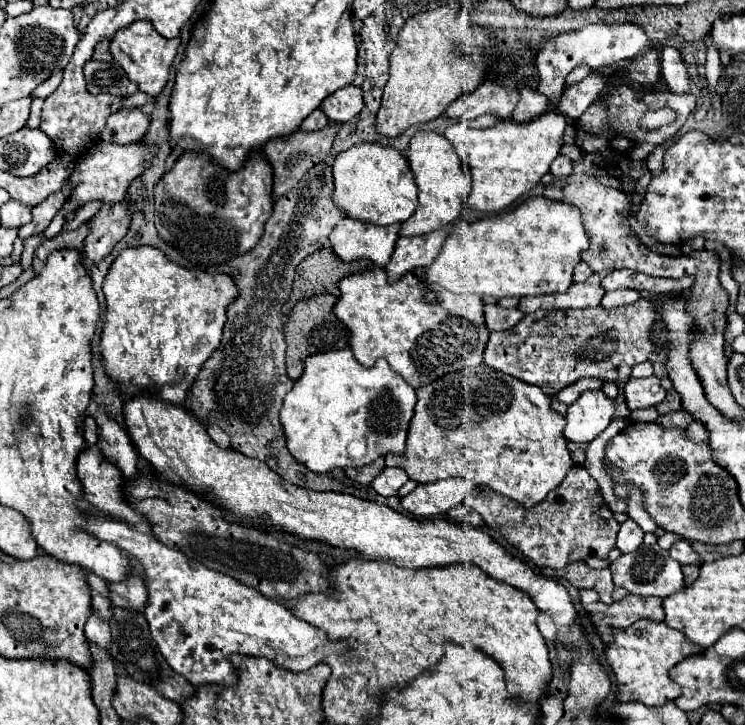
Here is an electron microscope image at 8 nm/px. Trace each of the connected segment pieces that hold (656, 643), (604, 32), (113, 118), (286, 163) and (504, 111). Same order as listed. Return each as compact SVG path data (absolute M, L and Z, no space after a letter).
M639 620L629 628L613 632L613 644L605 648L605 660L617 678L617 702L641 702L645 706L661 706L681 694L667 672L681 660L691 656L691 644L679 630L669 628L665 622Z
M587 24L581 30L559 34L547 42L541 44L541 50L537 54L537 70L539 70L539 86L537 92L551 98L553 106L559 104L561 92L565 88L565 76L577 68L577 66L589 66L591 70L601 70L601 66L613 66L623 60L631 60L639 56L641 52L651 48L651 40L637 24Z
M123 108L109 116L107 126L101 134L103 142L117 142L117 144L131 144L145 136L149 128L151 116L143 114L139 108Z
M329 124L327 128L323 128L319 132L303 132L303 130L297 130L297 132L289 134L289 136L273 138L273 140L269 140L263 146L265 156L267 156L269 164L273 166L273 194L275 194L275 198L279 198L285 192L289 192L289 188L293 188L303 178L303 174L309 168L313 168L317 162L323 162L329 156L333 138L335 138L335 134L337 134L339 128L341 128L341 124Z
M491 82L481 84L469 94L459 96L449 108L447 116L457 120L473 120L481 114L493 114L497 118L511 118L513 108L519 102L519 92L509 88L497 88Z

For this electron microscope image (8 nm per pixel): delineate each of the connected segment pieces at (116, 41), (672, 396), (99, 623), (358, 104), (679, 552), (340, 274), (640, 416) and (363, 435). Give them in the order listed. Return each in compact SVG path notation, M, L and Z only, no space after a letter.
M149 20L131 22L127 28L121 28L117 32L117 36L111 38L111 44L109 44L109 52L113 54L115 62L139 86L139 90L149 96L159 96L159 92L165 88L169 68L177 54L177 48L179 48L179 38L167 40L167 38L159 36Z
M669 390L669 392L667 392L667 396L665 396L665 400L663 400L661 404L657 404L655 408L657 408L657 412L659 412L659 414L677 412L677 410L681 410L681 398L679 398L679 394L677 394L675 390Z
M95 610L91 612L91 616L89 616L89 618L87 618L87 622L85 622L85 636L87 636L91 642L99 644L101 648L109 650L109 644L111 644L109 624L107 624L105 620L101 620L101 618L99 618L99 614L97 614Z
M345 86L327 96L321 104L331 122L349 122L363 110L363 92L359 86Z
M677 540L671 548L669 554L673 560L677 560L679 564L699 564L699 554L691 548L691 544L687 540Z
M319 250L311 256L307 256L299 268L295 270L295 284L289 300L283 304L283 312L289 314L291 308L309 296L329 292L333 296L339 296L339 280L363 270L373 268L369 260L357 260L357 262L343 262L339 260L331 250Z
M645 408L639 412L629 412L631 420L643 420L643 422L655 422L659 418L659 414L655 412L655 408Z
M349 348L313 354L303 362L303 376L295 380L291 392L283 400L279 420L285 432L287 450L299 464L305 464L311 472L325 474L333 468L351 468L371 464L375 458L385 454L401 454L405 450L409 422L413 418L417 396L413 388L395 374L389 364L379 358L371 368L361 366Z

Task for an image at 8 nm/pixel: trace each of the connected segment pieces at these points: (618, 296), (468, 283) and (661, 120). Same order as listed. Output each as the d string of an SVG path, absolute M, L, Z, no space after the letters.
M613 290L613 292L605 292L605 296L601 300L601 306L603 308L615 308L615 306L633 304L635 300L639 300L637 290Z
M539 196L523 202L511 212L481 218L473 224L469 222L465 224L465 220L461 220L455 226L455 230L445 238L443 250L435 258L435 262L427 268L425 278L427 282L439 284L453 294L473 292L479 296L487 294L495 298L557 294L557 292L567 292L567 288L573 284L573 268L581 262L581 252L587 248L589 248L589 238L583 230L579 210L565 202L553 202Z
M653 110L653 112L647 112L643 118L641 118L641 126L645 130L655 130L663 124L669 124L675 120L675 112L673 110Z

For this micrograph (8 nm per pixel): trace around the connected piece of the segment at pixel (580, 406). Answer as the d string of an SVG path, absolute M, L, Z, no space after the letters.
M601 390L585 392L567 408L567 426L563 430L563 436L573 444L589 444L609 426L609 422L613 420L613 412L615 402Z

